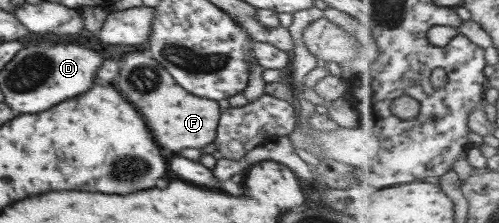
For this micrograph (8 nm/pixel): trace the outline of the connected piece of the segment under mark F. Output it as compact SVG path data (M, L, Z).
M138 48L126 53L122 58L122 66L114 84L118 92L142 114L154 142L160 148L178 152L182 148L202 148L210 144L214 140L216 122L220 114L216 102L188 94L162 68L163 66L158 66L158 62L154 62L152 57L145 56Z

